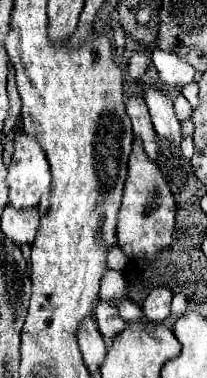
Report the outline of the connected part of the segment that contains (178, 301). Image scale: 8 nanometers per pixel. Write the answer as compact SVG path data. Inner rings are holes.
M174 294L174 298L172 298L172 316L180 318L186 312L186 308L188 308L186 296L184 294Z

